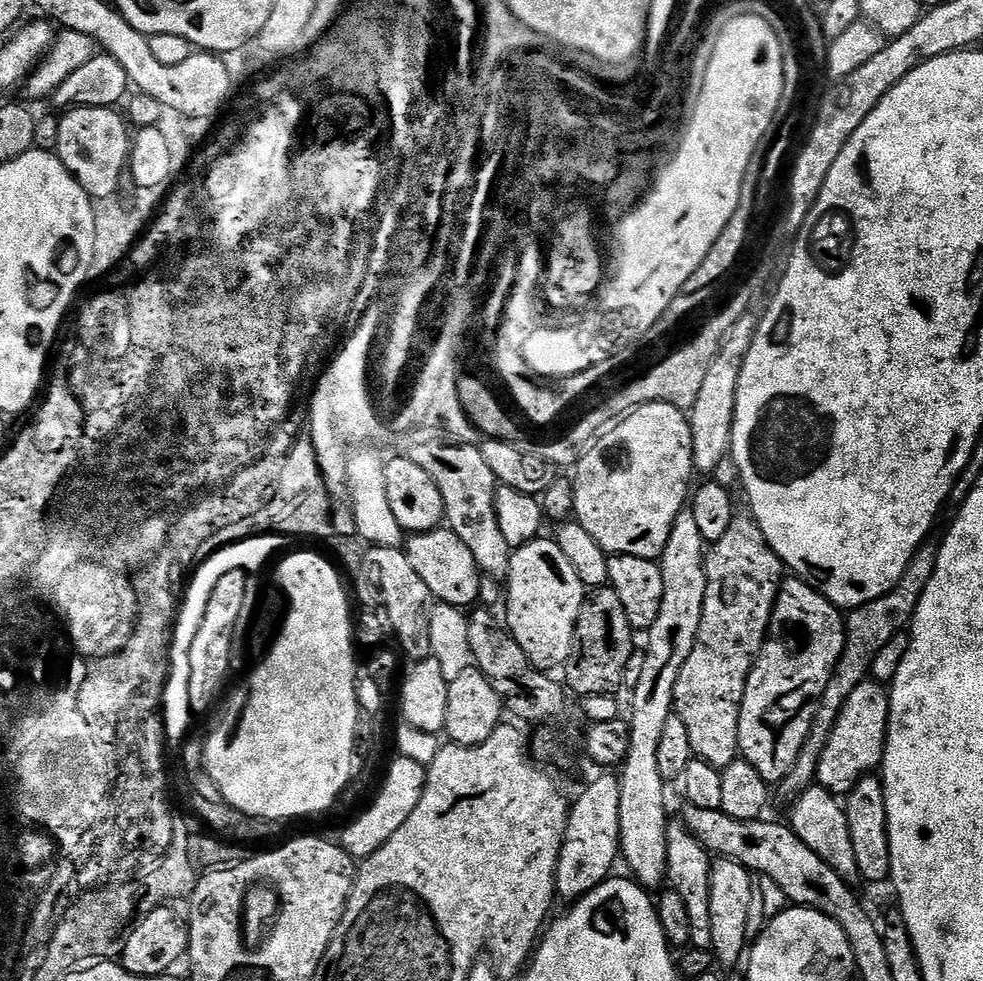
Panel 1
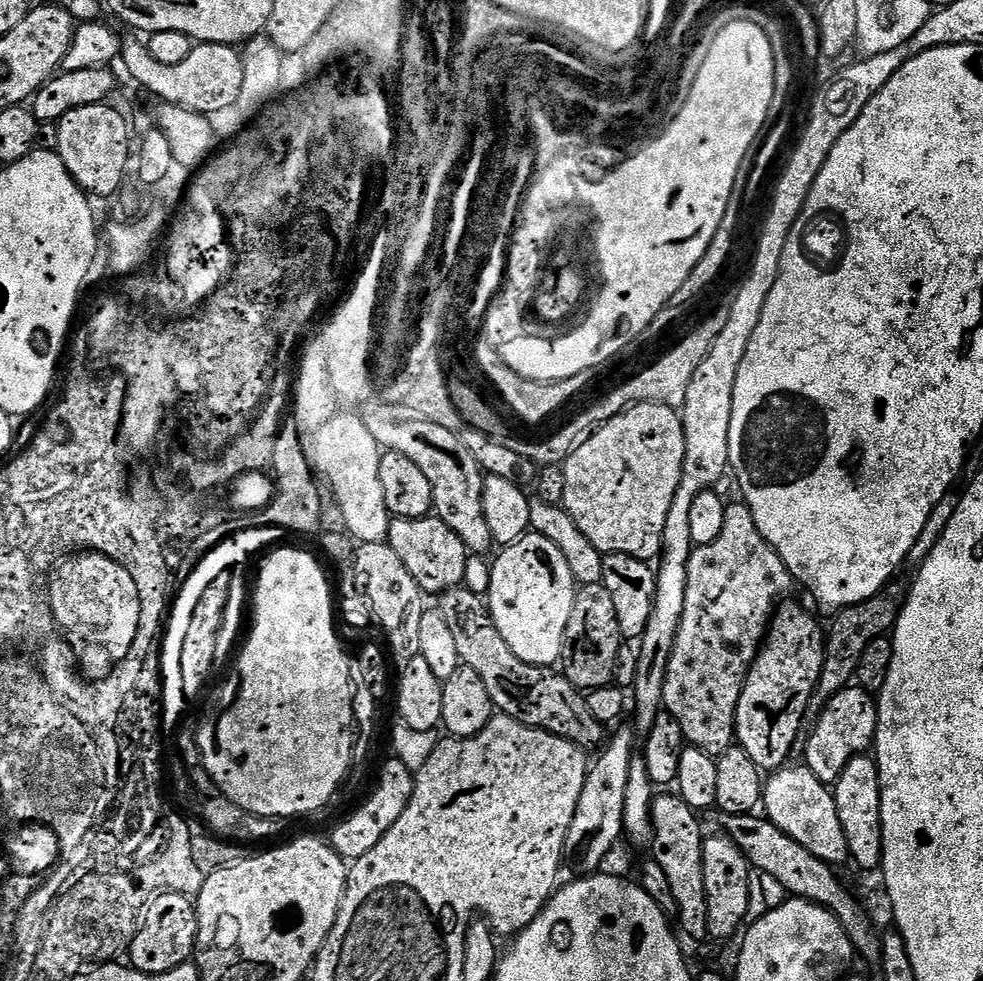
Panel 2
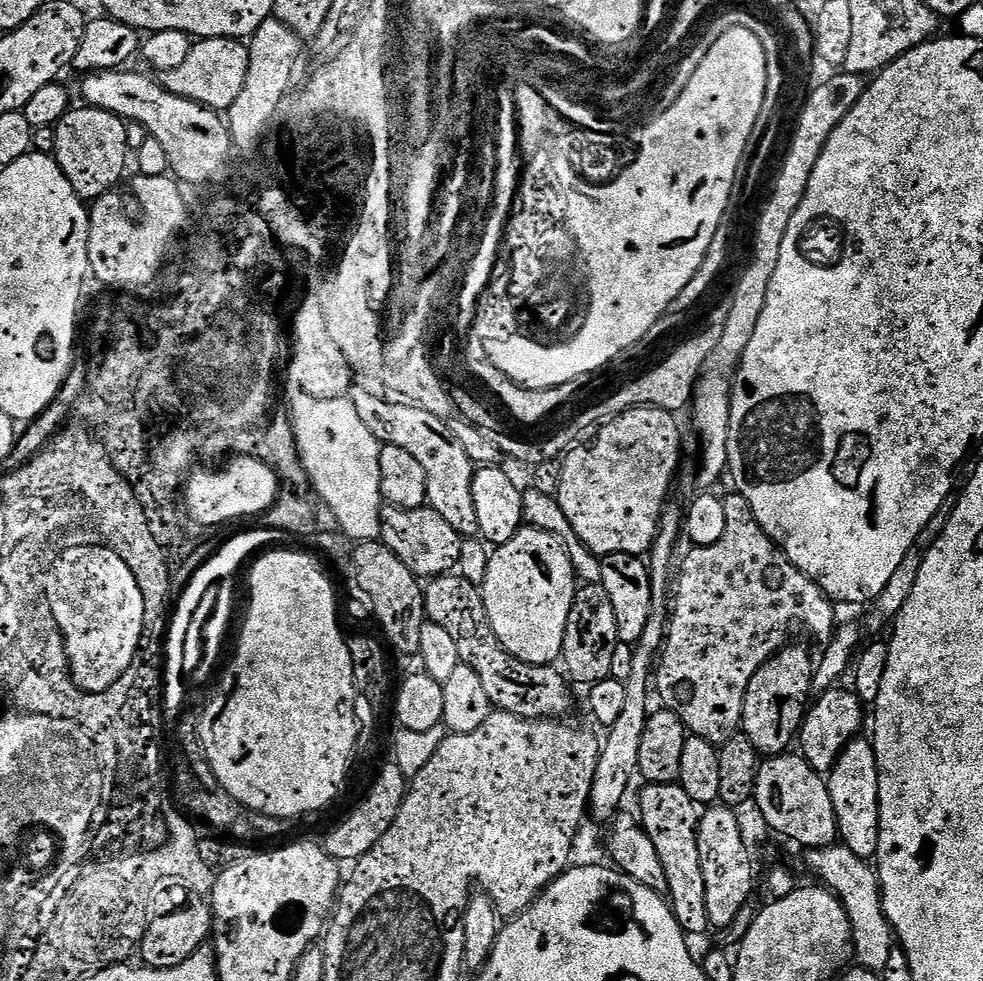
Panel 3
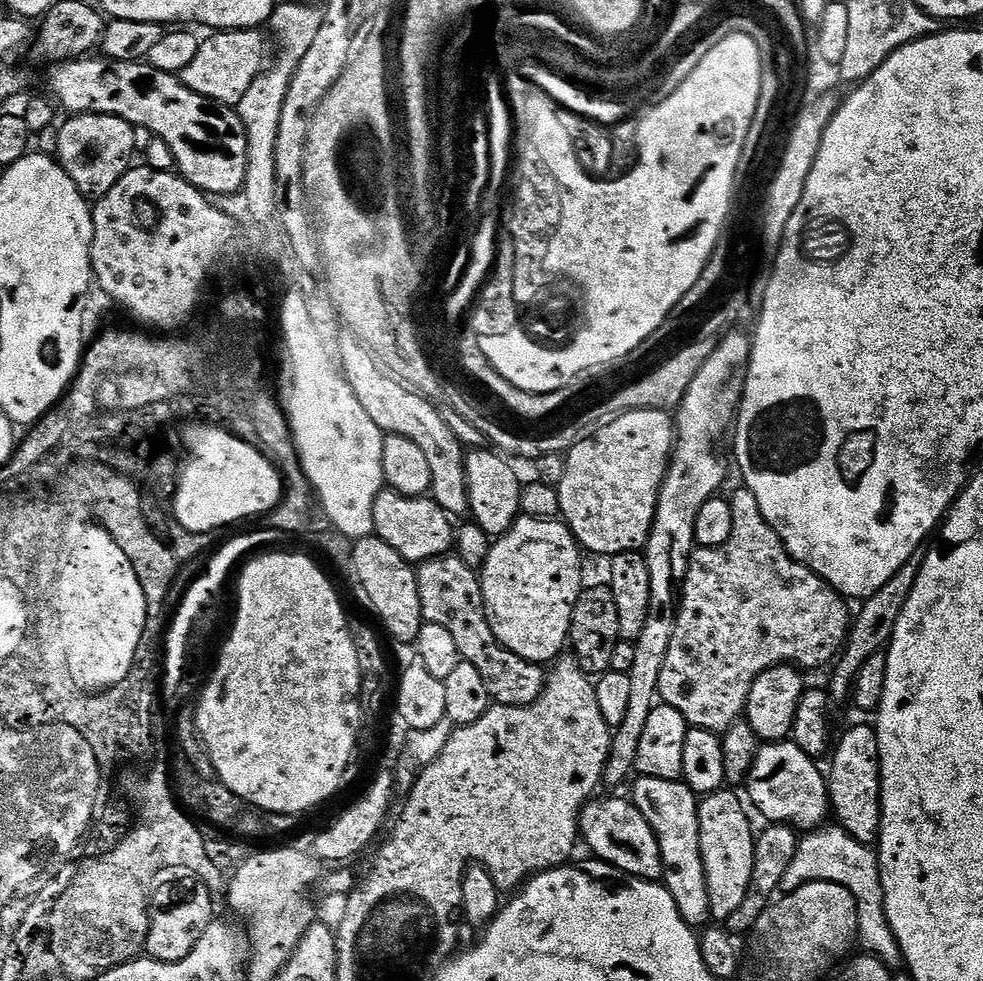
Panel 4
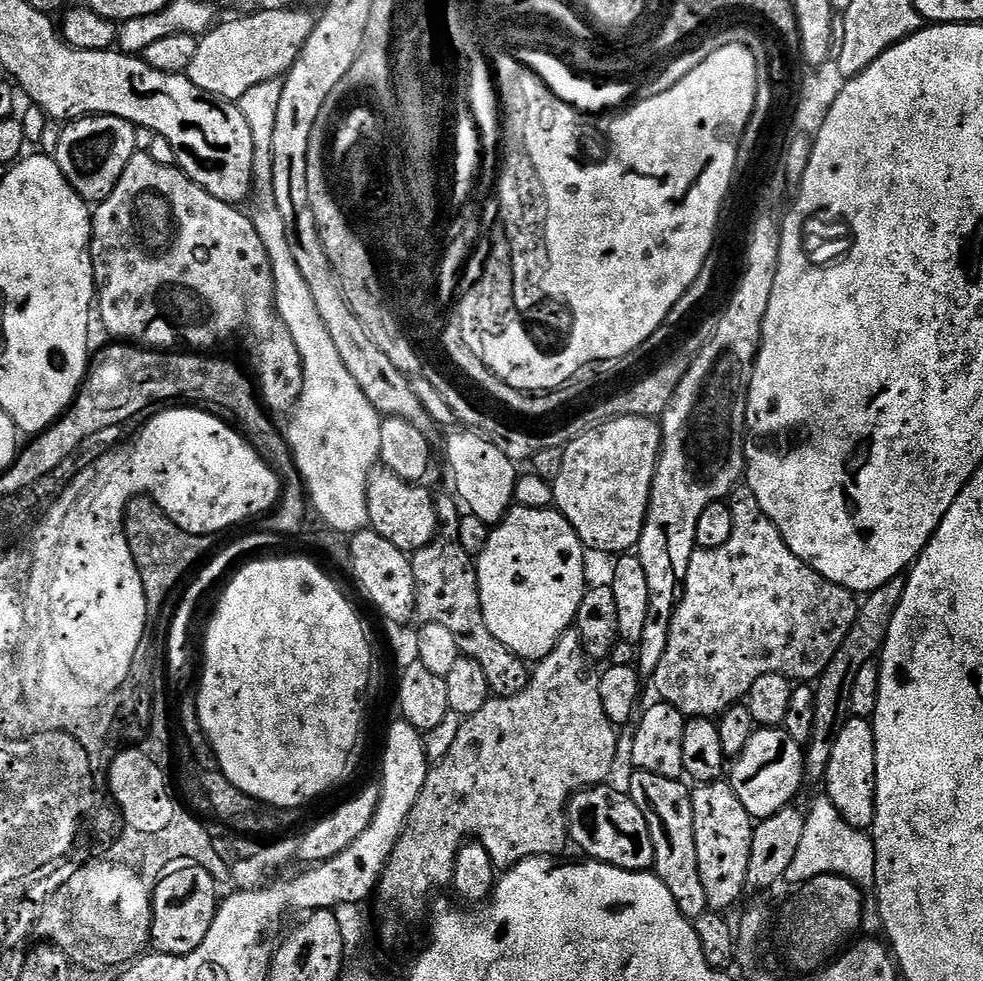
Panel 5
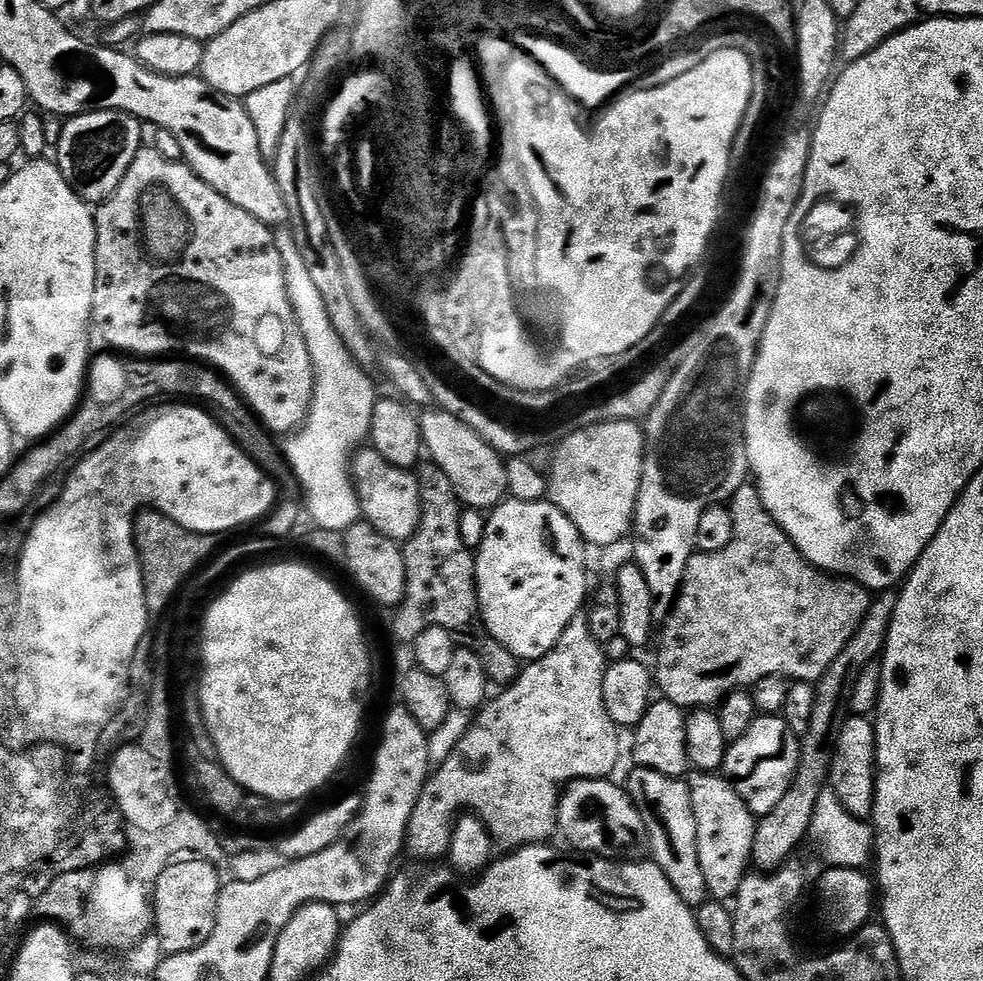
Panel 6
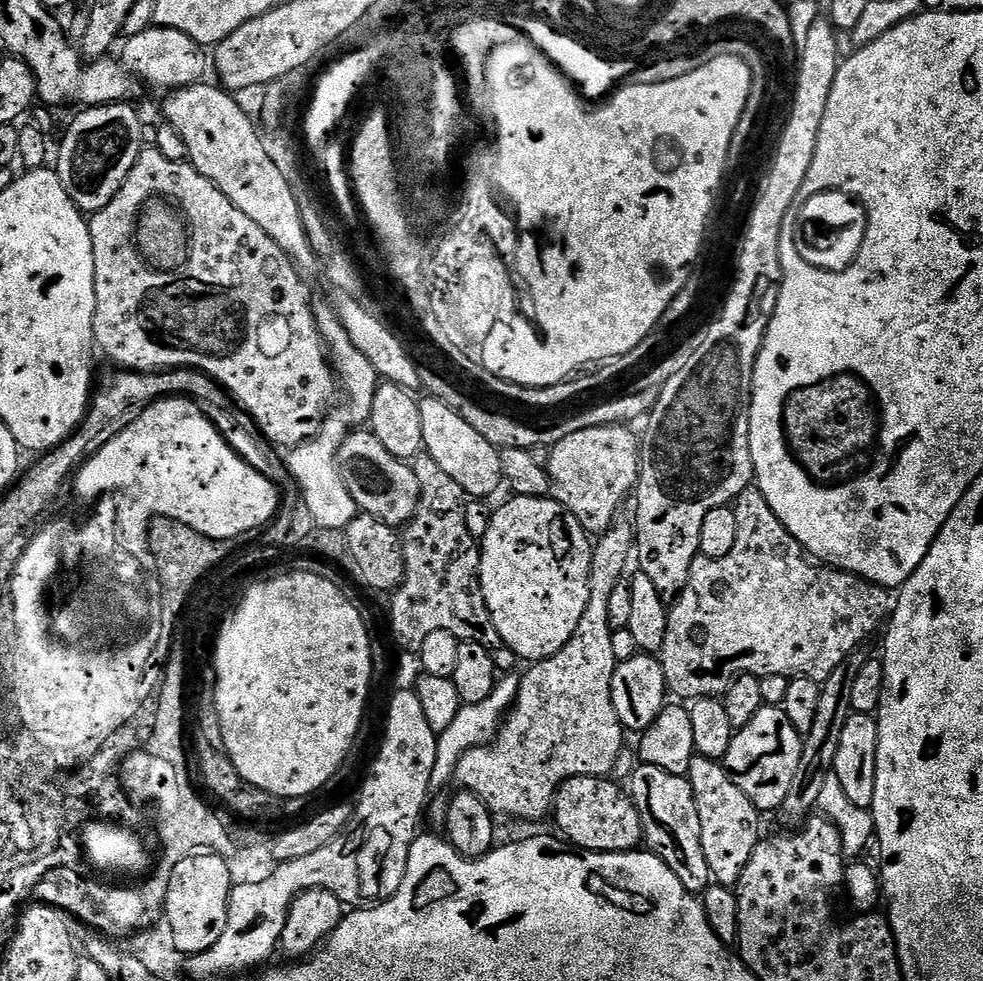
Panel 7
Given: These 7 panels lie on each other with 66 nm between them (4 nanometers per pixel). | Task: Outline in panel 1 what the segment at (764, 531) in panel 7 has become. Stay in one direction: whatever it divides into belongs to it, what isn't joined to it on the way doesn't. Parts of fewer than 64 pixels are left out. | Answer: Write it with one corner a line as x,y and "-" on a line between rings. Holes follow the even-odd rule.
733,515
730,527
722,538
711,541
704,553
704,574
706,592
702,606
702,619
696,634
696,645
690,650
686,662
680,667
678,682
674,682
674,714
682,718
690,737
693,757
704,760
710,766
724,769
740,756
738,742
738,722
742,698
746,694
746,682
752,669
754,657
760,653
760,647
768,634
772,622
772,608
780,585
786,576
784,563
778,554
766,542
758,522
751,515

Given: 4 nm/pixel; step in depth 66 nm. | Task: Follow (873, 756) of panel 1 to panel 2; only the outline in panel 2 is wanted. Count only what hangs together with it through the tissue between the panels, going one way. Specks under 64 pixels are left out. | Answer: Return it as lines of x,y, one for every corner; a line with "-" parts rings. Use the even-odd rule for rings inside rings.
849,686
831,699
819,713
819,720
806,746
805,767
822,781
832,786
846,766
856,756
865,755
875,743
877,730
877,699
861,686

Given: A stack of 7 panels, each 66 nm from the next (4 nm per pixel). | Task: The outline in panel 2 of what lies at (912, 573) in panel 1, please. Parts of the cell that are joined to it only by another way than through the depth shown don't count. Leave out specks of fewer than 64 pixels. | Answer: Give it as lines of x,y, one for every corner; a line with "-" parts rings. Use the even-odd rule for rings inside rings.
889,587
879,596
870,598
861,604
849,608
841,608
835,613
836,621
826,632
826,647
824,650
824,665
820,680
816,683
816,692
812,695
811,707
824,709
835,695
849,687
857,679
860,671
860,659
866,654
867,647
880,637
887,637
896,627
901,607
906,599
905,589

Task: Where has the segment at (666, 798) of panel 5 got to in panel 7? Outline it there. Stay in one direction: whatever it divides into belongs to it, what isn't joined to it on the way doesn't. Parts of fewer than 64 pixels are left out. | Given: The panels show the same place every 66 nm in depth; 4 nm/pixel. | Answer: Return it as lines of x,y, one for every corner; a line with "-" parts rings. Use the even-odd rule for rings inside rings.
643,762
637,765
628,784
626,783
626,788
632,803
636,805
636,813
640,816
643,835
652,843
649,844
651,851
663,858
666,866
682,882
689,894
703,893
709,887
710,877
694,823
696,803
692,800
692,787
683,775

